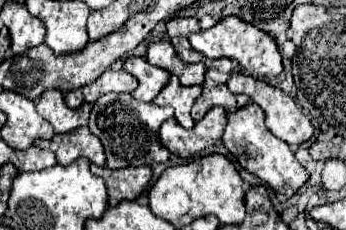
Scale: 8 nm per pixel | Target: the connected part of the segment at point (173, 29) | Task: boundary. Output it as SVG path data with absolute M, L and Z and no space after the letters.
M173 17L167 21L167 35L177 51L177 55L185 61L185 63L197 63L201 61L201 53L193 51L193 47L187 41L189 33L197 33L199 29L199 21L195 17Z

